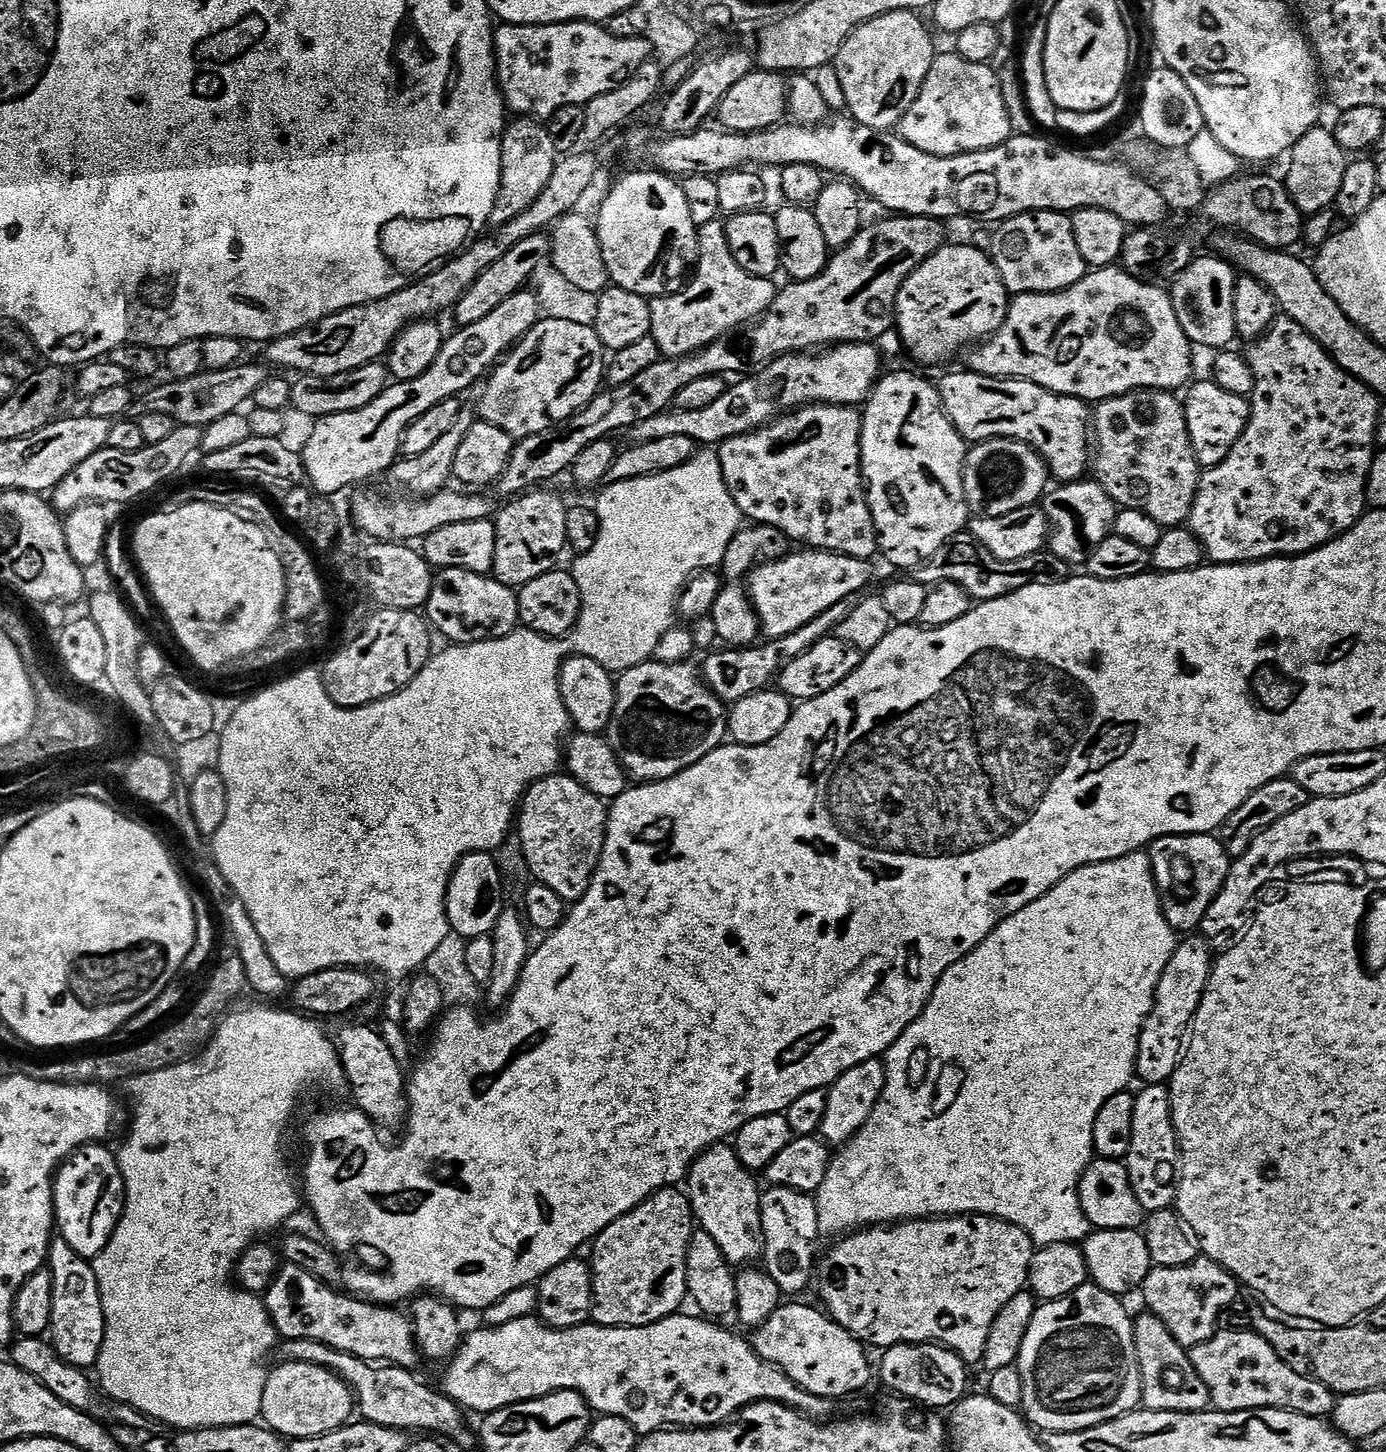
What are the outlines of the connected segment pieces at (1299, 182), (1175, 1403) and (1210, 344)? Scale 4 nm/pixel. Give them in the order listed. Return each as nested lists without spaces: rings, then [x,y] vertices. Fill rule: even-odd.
[[[1328,127],[1312,128],[1299,139],[1289,153],[1287,174],[1284,174],[1285,187],[1291,194],[1291,200],[1303,215],[1327,211],[1338,196],[1343,175],[1348,165],[1348,156],[1344,148],[1338,146],[1335,133]]]
[[[1147,1310],[1141,1311],[1141,1316],[1138,1315],[1134,1320],[1136,1330],[1136,1361],[1140,1367],[1140,1398],[1143,1407],[1150,1412],[1202,1412],[1209,1407],[1210,1401],[1208,1391],[1206,1390],[1206,1382],[1202,1382],[1202,1378],[1198,1378],[1198,1370],[1194,1370],[1194,1366],[1188,1357],[1189,1349],[1183,1348],[1182,1345],[1174,1338],[1174,1334],[1170,1334],[1170,1330],[1166,1330],[1166,1322],[1162,1322],[1162,1318],[1158,1318],[1154,1313]]]
[[[1197,255],[1171,281],[1170,295],[1174,314],[1178,314],[1178,326],[1186,334],[1193,345],[1211,350],[1224,350],[1229,347],[1231,340],[1237,339],[1234,326],[1234,290],[1238,279],[1237,269],[1217,255]]]

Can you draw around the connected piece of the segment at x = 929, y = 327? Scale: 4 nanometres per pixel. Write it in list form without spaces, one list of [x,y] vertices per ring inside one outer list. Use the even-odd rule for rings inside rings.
[[[945,243],[926,262],[922,262],[906,278],[902,290],[896,299],[895,327],[900,328],[900,336],[906,347],[912,351],[912,356],[920,364],[944,364],[956,351],[960,344],[971,345],[972,336],[987,338],[1003,324],[1008,316],[1010,293],[993,264],[991,255],[980,248],[971,248],[968,244]]]

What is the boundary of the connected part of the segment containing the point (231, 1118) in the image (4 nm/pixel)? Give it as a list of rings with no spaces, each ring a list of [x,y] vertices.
[[[270,1006],[274,1008],[248,1008],[245,1012],[233,1011],[231,1014],[225,1015],[224,1019],[220,1022],[220,1027],[216,1029],[212,1039],[208,1041],[206,1047],[191,1060],[184,1060],[178,1066],[170,1066],[166,1070],[158,1070],[151,1072],[151,1074],[142,1074],[141,1076],[132,1077],[130,1083],[127,1085],[128,1092],[132,1095],[132,1100],[136,1103],[136,1109],[130,1112],[130,1124],[132,1120],[132,1129],[128,1132],[128,1137],[124,1140],[124,1145],[118,1148],[118,1159],[120,1162],[120,1173],[124,1179],[124,1213],[116,1227],[116,1233],[110,1238],[110,1242],[106,1246],[106,1250],[102,1250],[102,1254],[98,1254],[96,1259],[91,1261],[94,1274],[98,1278],[98,1290],[102,1294],[102,1314],[104,1315],[104,1341],[102,1342],[102,1350],[100,1357],[94,1369],[95,1375],[98,1377],[99,1387],[102,1389],[103,1395],[107,1396],[109,1400],[117,1400],[126,1406],[130,1406],[134,1410],[138,1410],[142,1414],[146,1414],[150,1418],[159,1420],[161,1425],[171,1427],[176,1430],[191,1430],[193,1428],[233,1428],[239,1424],[251,1424],[259,1421],[262,1416],[262,1394],[264,1387],[268,1381],[269,1369],[263,1368],[260,1363],[267,1358],[268,1355],[273,1355],[274,1349],[278,1344],[278,1333],[274,1322],[268,1313],[267,1303],[257,1293],[246,1292],[243,1288],[234,1283],[234,1273],[236,1271],[236,1263],[240,1261],[240,1256],[245,1252],[248,1247],[254,1243],[263,1232],[272,1232],[275,1228],[280,1228],[296,1211],[299,1210],[300,1204],[302,1208],[302,1192],[298,1187],[298,1180],[292,1177],[292,1168],[284,1161],[284,1135],[288,1132],[288,1127],[292,1124],[292,1115],[296,1112],[296,1103],[300,1100],[300,1095],[311,1086],[312,1083],[324,1083],[328,1088],[341,1088],[345,1087],[346,1081],[344,1078],[344,1068],[340,1065],[340,1054],[336,1051],[336,1042],[331,1035],[328,1036],[324,1033],[324,1028],[319,1019],[311,1016],[303,1015],[295,1010],[287,1010],[283,1012],[280,1006]]]

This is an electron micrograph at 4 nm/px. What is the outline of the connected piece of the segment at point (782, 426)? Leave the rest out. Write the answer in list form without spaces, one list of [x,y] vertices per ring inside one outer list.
[[[818,403],[809,404],[807,408],[797,408],[791,414],[785,414],[765,424],[764,427],[756,429],[754,432],[747,432],[741,436],[725,440],[723,444],[719,445],[718,455],[722,462],[726,484],[741,513],[747,519],[749,516],[750,519],[756,520],[752,522],[757,525],[782,530],[782,534],[786,534],[788,539],[797,545],[807,546],[812,550],[837,552],[850,558],[871,561],[873,559],[872,555],[875,557],[878,549],[876,547],[876,527],[874,526],[874,518],[870,514],[868,494],[864,483],[864,469],[860,467],[860,435],[863,429],[864,421],[861,413],[855,407],[843,404]]]

